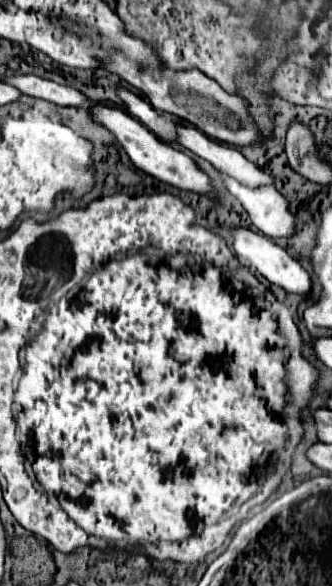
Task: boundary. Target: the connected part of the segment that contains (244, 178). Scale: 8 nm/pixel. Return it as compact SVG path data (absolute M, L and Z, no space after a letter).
M179 124L177 142L183 148L195 152L197 156L209 160L219 172L235 178L237 182L241 182L249 188L273 186L275 184L273 176L269 176L263 168L249 162L237 148L233 148L229 144L223 144L219 140L213 140L197 128L189 128L189 126Z

